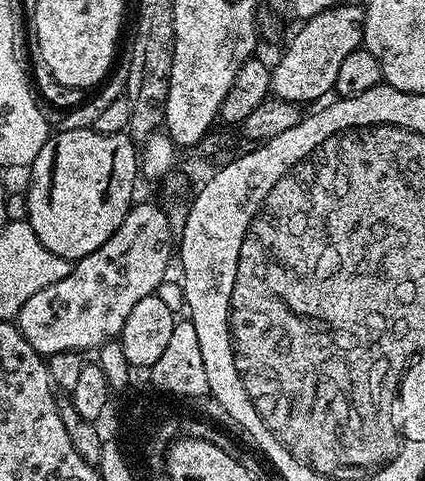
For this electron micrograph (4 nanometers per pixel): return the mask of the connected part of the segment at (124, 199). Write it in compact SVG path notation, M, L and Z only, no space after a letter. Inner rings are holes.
M96 130L58 131L52 133L47 143L37 152L29 167L31 187L25 190L27 196L27 222L37 232L37 240L57 256L68 258L72 264L80 258L97 252L125 220L127 211L133 205L135 177L141 174L141 154L136 143L126 133L102 134Z

